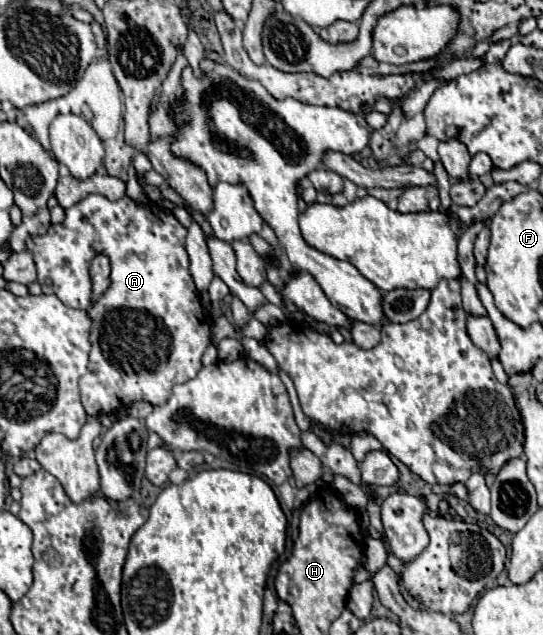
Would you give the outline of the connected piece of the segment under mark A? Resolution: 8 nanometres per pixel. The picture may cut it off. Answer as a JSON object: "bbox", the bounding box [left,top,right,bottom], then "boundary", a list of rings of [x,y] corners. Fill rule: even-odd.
{"bbox":[25,195,211,417],"boundary":[[[87,195],[83,201],[75,203],[73,207],[69,207],[67,211],[67,217],[63,223],[59,225],[51,225],[47,229],[47,233],[43,235],[33,235],[25,241],[27,249],[31,251],[33,255],[33,261],[35,261],[35,267],[37,267],[37,283],[41,285],[43,293],[55,293],[65,305],[69,307],[79,307],[79,309],[87,309],[91,319],[93,319],[93,327],[91,327],[91,353],[89,353],[89,367],[87,367],[87,373],[79,379],[79,389],[81,389],[81,401],[83,401],[83,407],[87,411],[87,415],[91,417],[97,417],[101,413],[123,413],[131,403],[135,401],[149,401],[151,405],[163,405],[169,395],[171,395],[171,389],[177,385],[177,383],[185,383],[189,379],[193,379],[197,375],[197,371],[203,367],[201,363],[201,357],[205,353],[205,349],[211,345],[211,327],[209,327],[209,321],[205,317],[205,311],[203,311],[203,305],[197,297],[197,289],[195,289],[195,283],[191,279],[191,273],[189,273],[189,257],[187,257],[187,251],[185,251],[185,237],[187,237],[187,229],[173,217],[173,213],[169,213],[167,209],[161,209],[157,205],[143,205],[143,203],[137,203],[129,197],[123,197],[119,201],[109,201],[105,195]],[[97,253],[107,253],[113,261],[113,269],[111,269],[111,287],[109,291],[103,295],[103,299],[99,299],[97,303],[91,303],[91,277],[89,277],[89,261],[97,255]]]}

